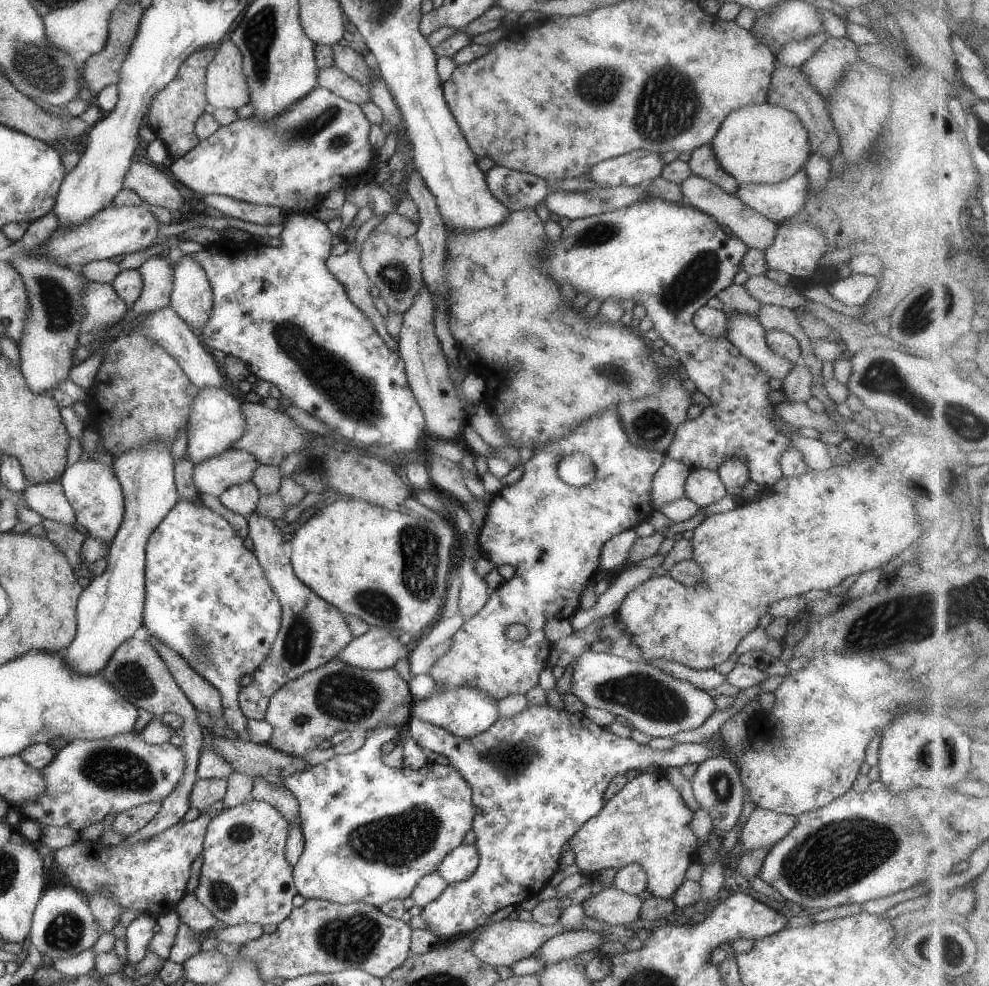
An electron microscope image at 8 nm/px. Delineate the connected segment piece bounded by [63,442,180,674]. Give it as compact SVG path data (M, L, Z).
M150 442L146 446L136 446L113 458L112 468L118 482L122 485L125 513L106 556L106 570L100 576L90 578L90 583L83 589L77 602L76 636L63 652L66 668L74 670L74 674L98 674L112 658L112 654L118 650L118 646L136 636L136 632L143 627L146 543L150 540L150 535L156 526L162 522L163 518L166 518L166 515L180 500L174 482L174 460L171 448L166 446L166 442Z

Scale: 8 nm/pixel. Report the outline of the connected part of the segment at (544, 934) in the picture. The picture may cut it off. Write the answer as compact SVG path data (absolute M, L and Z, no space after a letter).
M506 918L495 922L493 925L475 928L473 934L476 934L476 940L472 944L472 952L478 960L482 960L487 965L494 967L508 966L510 968L514 962L532 956L550 937L559 935L564 931L566 931L566 928L560 921L556 924L543 925L536 921L525 922L520 919L510 920Z

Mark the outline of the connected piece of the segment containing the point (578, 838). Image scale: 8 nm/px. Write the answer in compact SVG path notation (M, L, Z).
M666 769L642 771L636 778L628 781L618 794L606 799L602 810L580 826L580 830L569 840L575 863L583 873L595 877L604 868L622 868L638 862L647 874L647 888L656 898L672 900L674 892L686 881L686 870L698 854L698 838L690 828L694 812L690 810L679 791L666 777Z

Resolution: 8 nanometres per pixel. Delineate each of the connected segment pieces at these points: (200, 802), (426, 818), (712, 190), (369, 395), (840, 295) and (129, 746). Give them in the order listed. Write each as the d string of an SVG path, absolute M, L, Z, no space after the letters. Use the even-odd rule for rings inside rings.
M219 778L212 780L197 779L194 782L194 788L190 792L191 816L204 814L204 810L210 808L211 805L219 802L226 796L227 779Z
M380 726L375 731L370 731L364 746L360 750L355 750L350 754L336 755L326 762L314 765L304 770L296 772L292 776L283 778L283 785L290 790L298 799L301 807L301 818L304 835L304 850L293 868L293 880L298 893L306 899L322 899L332 901L341 905L363 902L364 904L379 907L385 902L394 899L405 899L410 897L418 880L430 872L437 870L442 864L444 857L462 844L464 836L472 830L474 824L474 806L472 806L472 790L470 784L452 765L440 765L428 763L420 770L412 770L404 766L403 768L391 768L382 761L382 752L379 746L381 738L393 737L399 733L403 726Z
M692 174L679 186L681 188L680 197L687 205L709 214L720 225L730 228L731 232L747 247L765 251L774 242L774 236L778 232L778 224L762 216L762 214L758 214L753 208L747 207L736 195L724 192L712 180Z
M311 213L288 214L287 220L283 225L283 231L279 237L280 243L274 247L254 242L236 244L233 240L222 238L218 243L211 243L206 245L201 251L190 254L194 258L194 262L198 262L202 266L202 270L206 272L213 292L210 318L206 320L202 330L199 330L197 333L205 347L212 348L212 350L220 350L220 352L224 352L228 356L234 356L234 358L246 362L246 366L248 366L251 374L254 374L260 380L272 382L280 390L280 394L286 396L294 404L293 406L308 412L310 416L320 420L324 426L328 426L330 432L326 436L327 440L342 442L349 450L378 456L378 458L386 460L397 468L398 471L401 471L404 464L408 464L408 462L424 461L420 455L418 440L422 438L422 434L426 433L425 418L422 408L420 408L408 384L405 364L401 356L386 346L384 339L375 329L373 322L355 304L352 304L352 301L346 294L346 290L344 290L344 286L326 268L326 259L330 256L334 236L335 234L329 229L329 226L325 222L318 220Z
M852 274L830 284L827 291L832 295L832 298L846 304L846 306L858 306L870 301L878 284L880 284L879 277Z
M130 730L108 739L76 739L63 746L54 756L54 760L41 769L45 775L46 792L30 802L20 804L18 809L25 819L38 822L41 827L70 827L76 832L88 828L90 824L104 822L110 813L124 812L150 802L164 802L176 790L182 774L186 770L186 758L178 746L168 743L148 744L140 738L139 732Z

